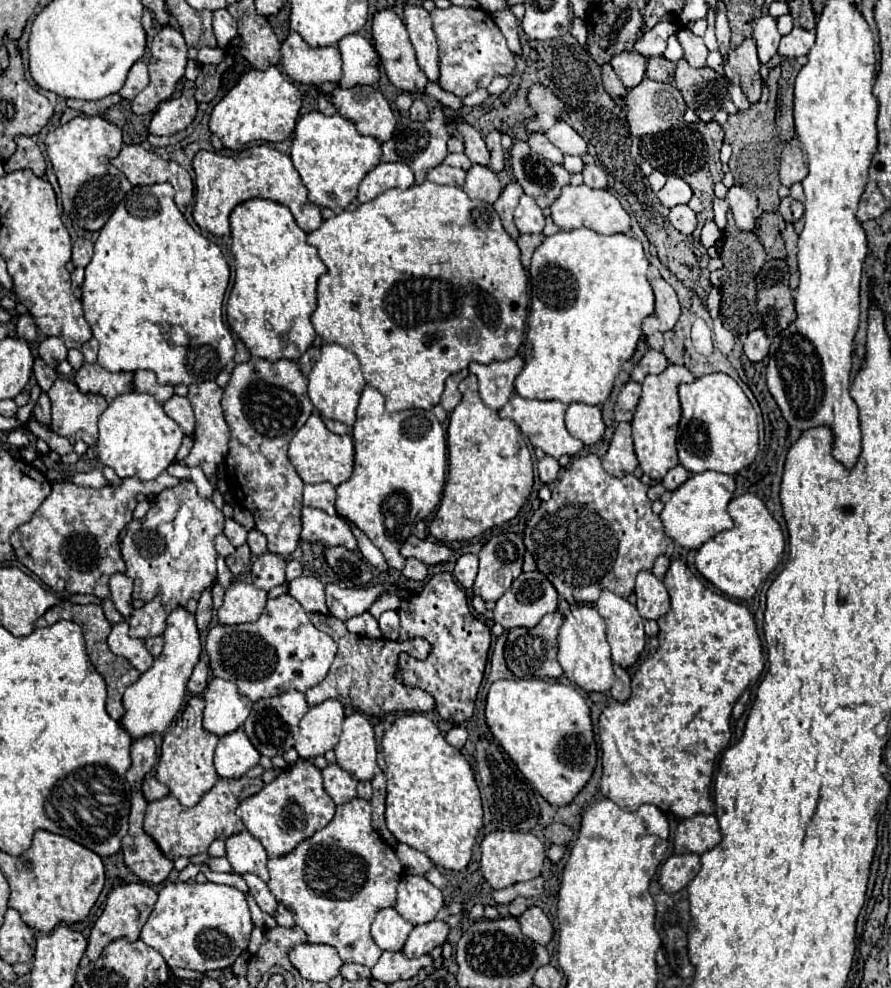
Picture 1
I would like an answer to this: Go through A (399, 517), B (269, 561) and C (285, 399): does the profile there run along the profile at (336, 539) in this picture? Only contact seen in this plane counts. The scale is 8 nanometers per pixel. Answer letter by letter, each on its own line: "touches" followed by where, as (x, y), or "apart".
A: touches (344, 517)
B: apart
C: touches (301, 522)

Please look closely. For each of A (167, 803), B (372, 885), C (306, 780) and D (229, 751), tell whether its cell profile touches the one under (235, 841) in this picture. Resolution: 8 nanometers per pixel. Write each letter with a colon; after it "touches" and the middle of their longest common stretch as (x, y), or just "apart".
A: touches (234, 833)
B: touches (267, 868)
C: touches (259, 841)
D: apart

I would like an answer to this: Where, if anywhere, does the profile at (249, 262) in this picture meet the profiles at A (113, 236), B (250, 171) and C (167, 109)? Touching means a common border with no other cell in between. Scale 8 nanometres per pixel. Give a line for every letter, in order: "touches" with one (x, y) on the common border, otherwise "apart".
A: touches (229, 326)
B: touches (267, 199)
C: apart

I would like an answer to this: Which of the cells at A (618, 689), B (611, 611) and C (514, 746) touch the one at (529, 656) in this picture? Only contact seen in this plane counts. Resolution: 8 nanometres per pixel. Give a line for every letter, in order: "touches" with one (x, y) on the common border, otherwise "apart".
A: apart
B: apart
C: touches (536, 678)

